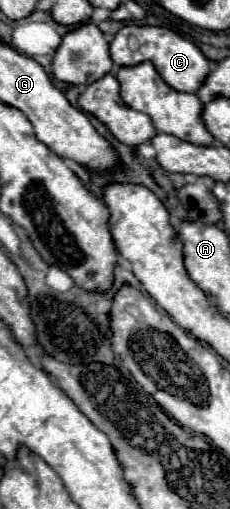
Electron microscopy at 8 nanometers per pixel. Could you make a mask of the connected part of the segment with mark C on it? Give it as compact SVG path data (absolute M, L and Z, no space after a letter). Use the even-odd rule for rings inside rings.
M135 24L123 26L111 40L111 58L115 66L133 66L149 60L155 64L161 78L179 92L197 92L199 84L203 84L209 72L209 60L193 42L161 26L135 26Z

